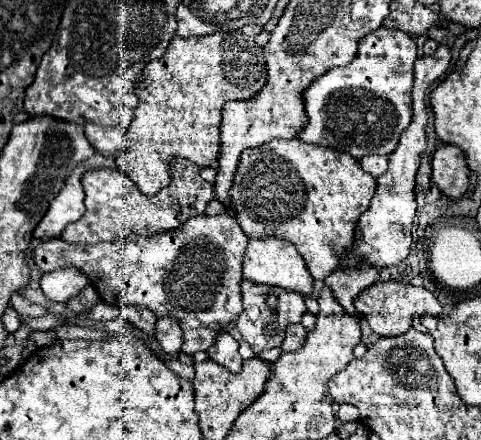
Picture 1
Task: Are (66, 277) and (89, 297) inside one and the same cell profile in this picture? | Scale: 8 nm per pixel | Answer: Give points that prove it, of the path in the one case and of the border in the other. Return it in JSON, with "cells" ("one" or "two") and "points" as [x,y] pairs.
{"cells":"two","points":[[43,273],[53,272],[58,268],[76,267],[88,276],[89,285],[65,304]]}

